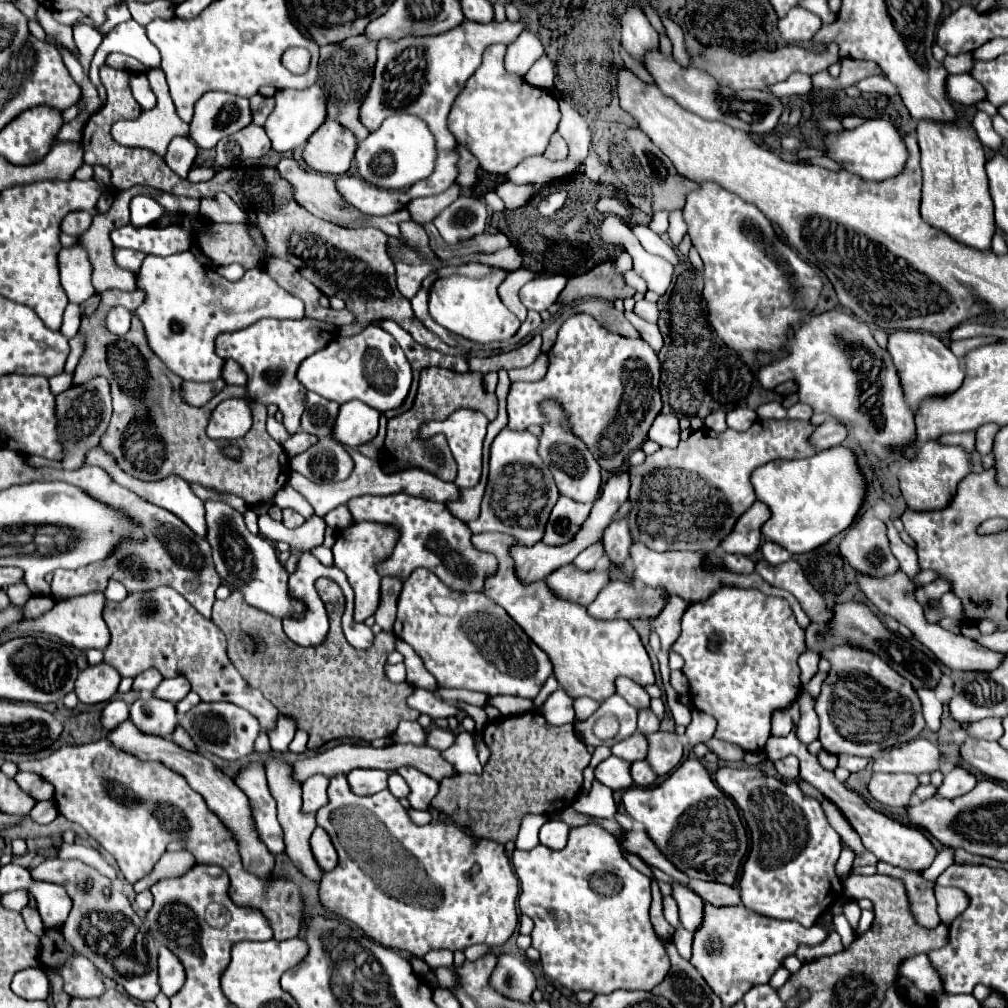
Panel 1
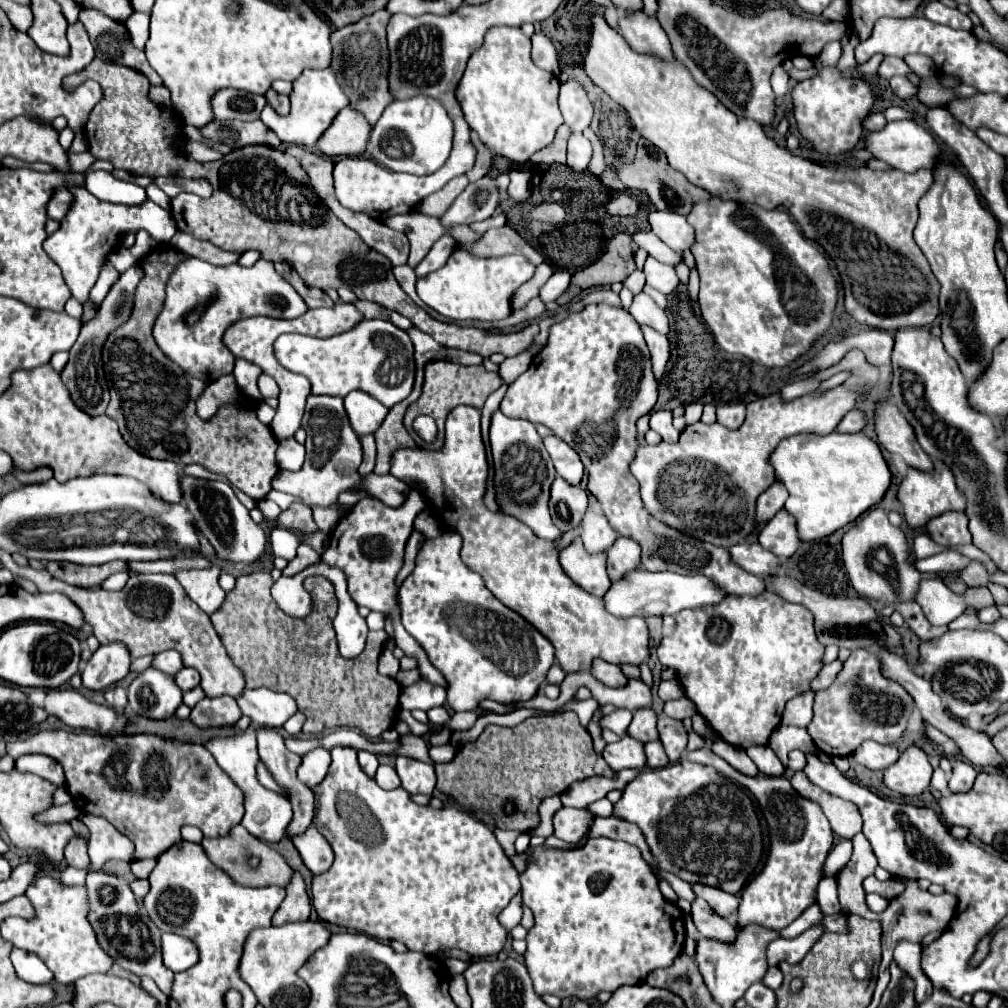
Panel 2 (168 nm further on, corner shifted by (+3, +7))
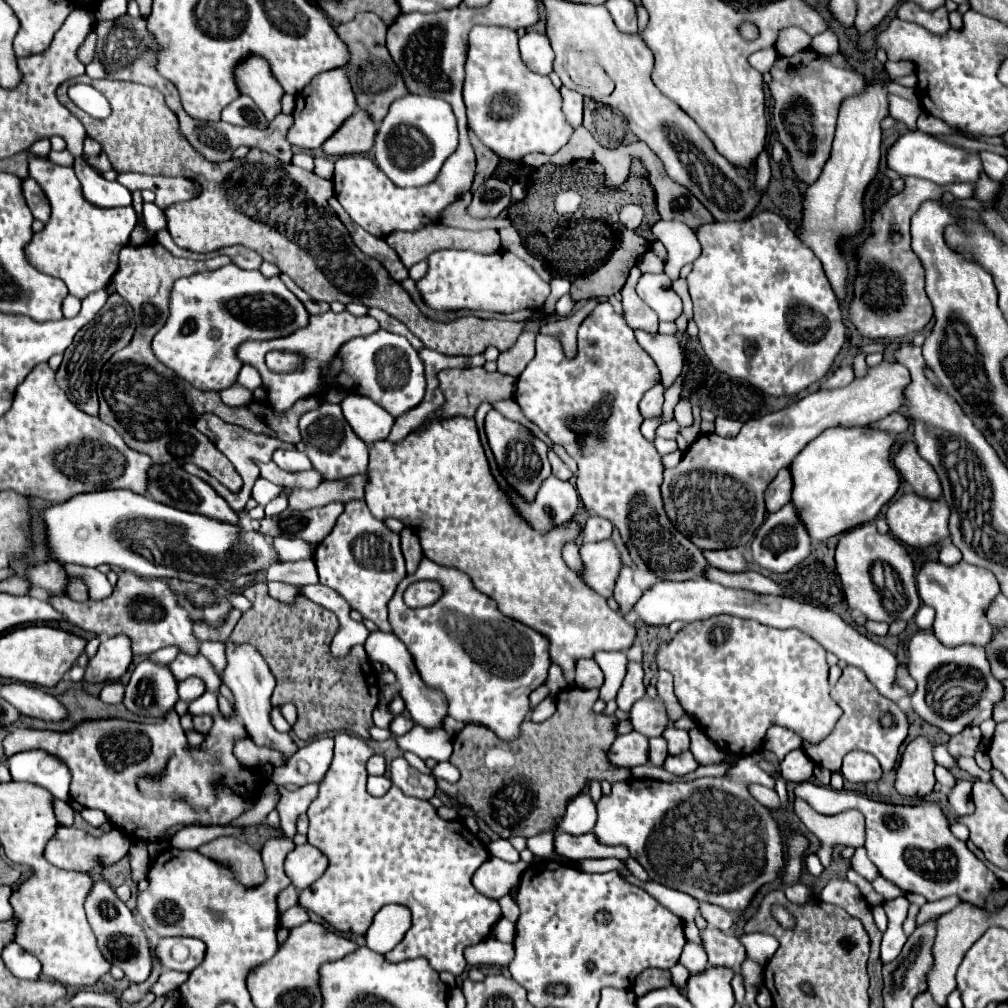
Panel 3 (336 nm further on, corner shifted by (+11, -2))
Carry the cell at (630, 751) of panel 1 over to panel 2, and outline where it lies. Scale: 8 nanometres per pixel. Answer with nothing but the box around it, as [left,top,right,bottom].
[626,709,658,743]

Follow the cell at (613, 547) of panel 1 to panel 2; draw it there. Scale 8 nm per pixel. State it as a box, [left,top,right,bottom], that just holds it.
[606,537,640,581]

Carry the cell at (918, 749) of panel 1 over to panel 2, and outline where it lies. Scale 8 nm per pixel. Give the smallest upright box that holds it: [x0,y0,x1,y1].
[852,741,900,771]

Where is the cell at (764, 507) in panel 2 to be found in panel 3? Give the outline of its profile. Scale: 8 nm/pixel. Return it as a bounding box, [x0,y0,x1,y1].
[766,466,792,512]

